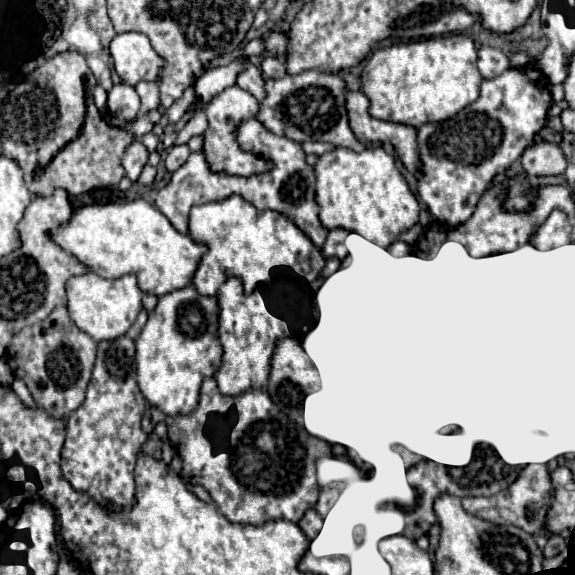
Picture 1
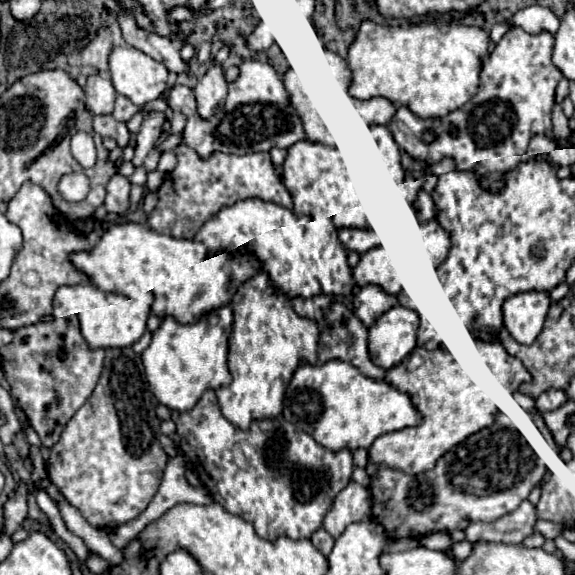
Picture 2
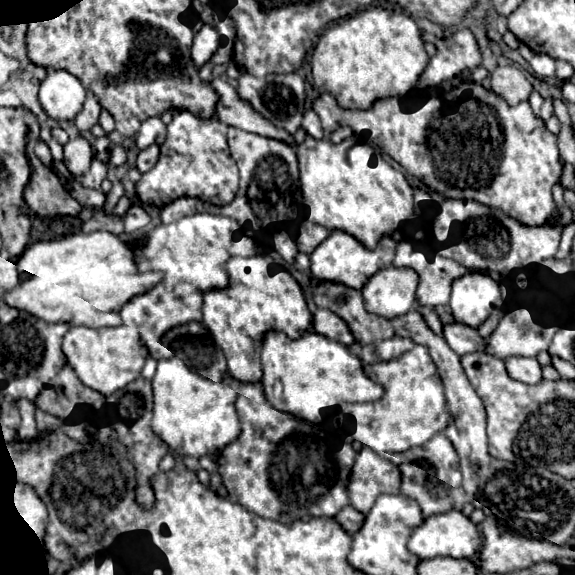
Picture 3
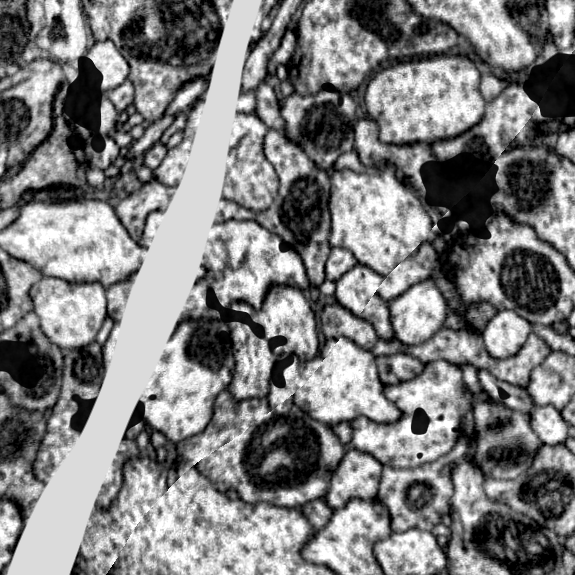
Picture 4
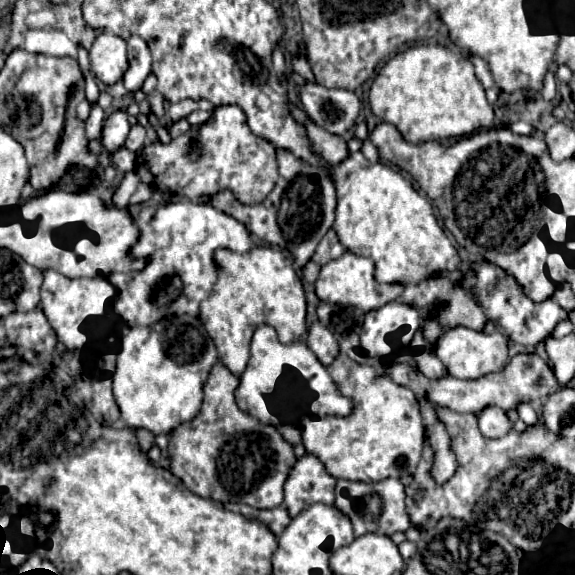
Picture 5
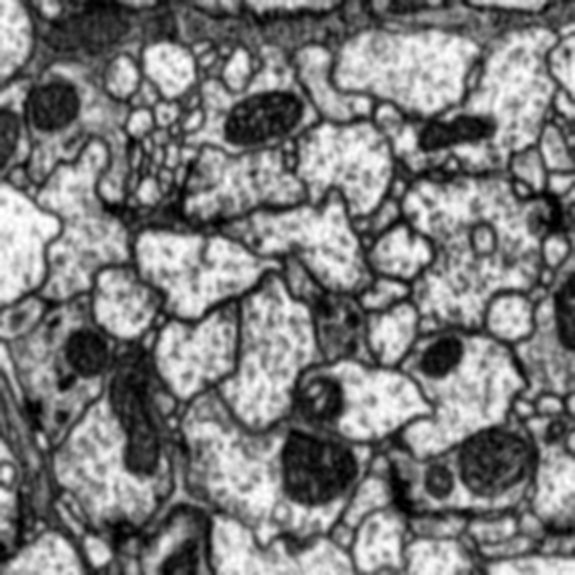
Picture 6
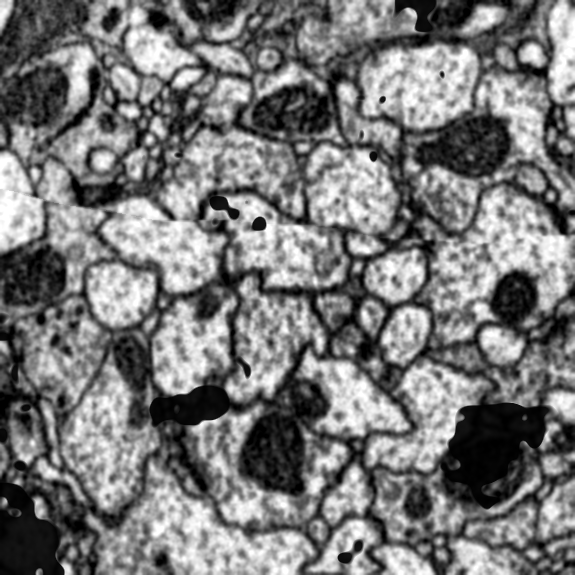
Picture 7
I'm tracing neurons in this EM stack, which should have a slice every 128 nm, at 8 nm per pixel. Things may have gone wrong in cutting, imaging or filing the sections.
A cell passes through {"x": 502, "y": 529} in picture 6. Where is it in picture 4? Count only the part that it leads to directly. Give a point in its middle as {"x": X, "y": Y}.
{"x": 555, "y": 490}

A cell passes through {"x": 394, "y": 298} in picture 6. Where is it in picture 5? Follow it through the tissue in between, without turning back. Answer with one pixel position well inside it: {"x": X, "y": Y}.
{"x": 322, "y": 341}

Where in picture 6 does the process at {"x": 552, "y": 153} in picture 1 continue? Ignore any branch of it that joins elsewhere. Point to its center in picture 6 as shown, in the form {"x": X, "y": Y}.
{"x": 528, "y": 167}

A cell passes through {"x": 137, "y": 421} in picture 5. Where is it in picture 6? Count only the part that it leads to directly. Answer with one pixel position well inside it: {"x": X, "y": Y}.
{"x": 190, "y": 357}

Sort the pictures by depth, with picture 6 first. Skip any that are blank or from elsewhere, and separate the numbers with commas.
6, 2, 7, 1, 4, 3, 5

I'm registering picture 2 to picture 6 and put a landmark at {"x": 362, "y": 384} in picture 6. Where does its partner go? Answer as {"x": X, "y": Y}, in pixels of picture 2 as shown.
{"x": 358, "y": 391}

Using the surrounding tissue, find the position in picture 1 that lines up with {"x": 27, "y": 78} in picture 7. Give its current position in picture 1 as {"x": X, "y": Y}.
{"x": 26, "y": 95}

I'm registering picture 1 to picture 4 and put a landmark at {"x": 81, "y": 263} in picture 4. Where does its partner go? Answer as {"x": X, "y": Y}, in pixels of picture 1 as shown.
{"x": 113, "y": 259}

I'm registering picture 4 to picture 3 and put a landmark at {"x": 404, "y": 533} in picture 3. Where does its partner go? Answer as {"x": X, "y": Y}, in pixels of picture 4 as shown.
{"x": 360, "y": 538}

